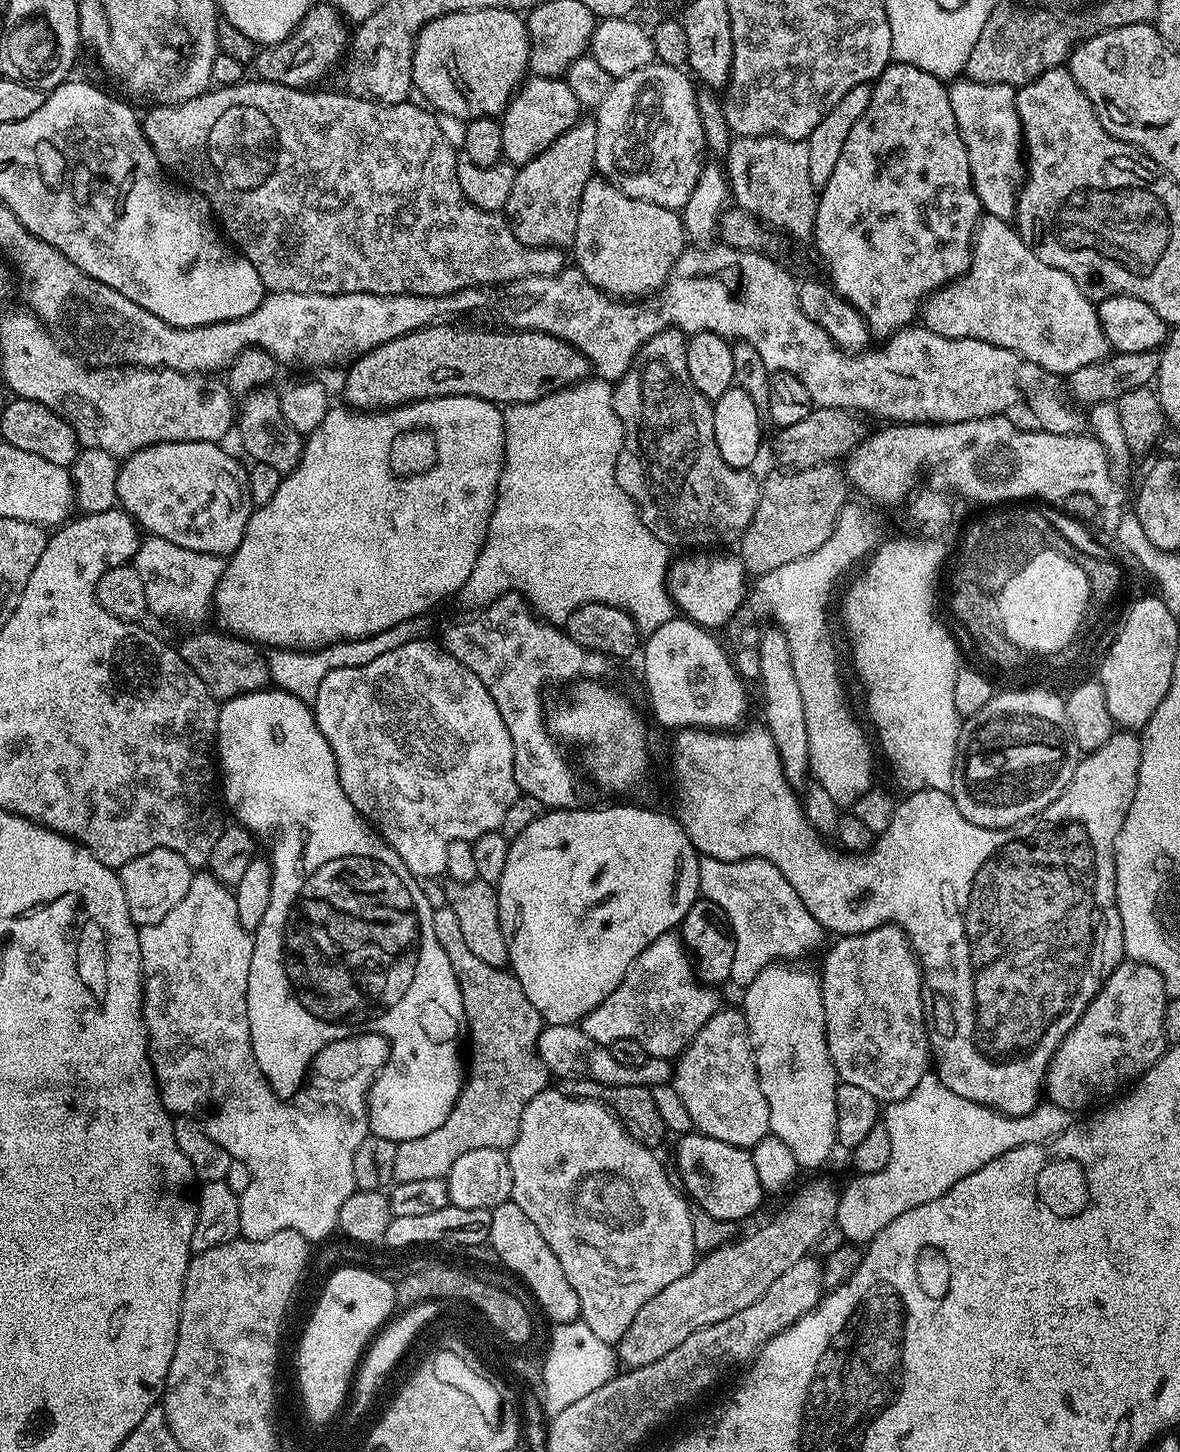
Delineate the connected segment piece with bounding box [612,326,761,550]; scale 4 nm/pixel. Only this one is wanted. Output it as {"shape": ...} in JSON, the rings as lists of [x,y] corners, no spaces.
{"shape":[[[665,327],[665,332],[657,331],[640,349],[635,357],[632,369],[621,380],[615,381],[614,391],[612,393],[612,401],[616,407],[618,418],[624,427],[624,448],[620,452],[620,457],[616,463],[616,477],[618,478],[618,486],[622,486],[622,490],[626,490],[626,494],[636,503],[636,507],[640,510],[642,522],[648,529],[662,541],[668,545],[669,549],[676,550],[708,550],[713,546],[726,546],[722,544],[735,545],[740,537],[750,526],[750,522],[756,513],[756,507],[760,501],[760,485],[759,479],[755,480],[751,475],[751,471],[743,468],[731,468],[724,461],[722,454],[718,454],[718,442],[714,442],[714,414],[712,413],[713,401],[707,400],[698,390],[698,386],[694,386],[694,382],[690,378],[690,370],[686,366],[686,343],[685,333],[671,327]]]}

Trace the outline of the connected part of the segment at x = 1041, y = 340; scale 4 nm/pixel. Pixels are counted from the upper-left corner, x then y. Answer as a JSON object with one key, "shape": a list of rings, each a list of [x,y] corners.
{"shape":[[[985,215],[981,219],[974,237],[972,265],[966,277],[927,297],[922,308],[922,320],[938,334],[981,340],[999,348],[1014,350],[1014,354],[1042,366],[1047,372],[1057,374],[1090,366],[1103,360],[1110,352],[1100,325],[1097,305],[1077,286],[1074,278],[1070,278],[1070,274],[1039,260],[1032,247],[1020,237],[1019,231],[1009,221],[997,216]]]}

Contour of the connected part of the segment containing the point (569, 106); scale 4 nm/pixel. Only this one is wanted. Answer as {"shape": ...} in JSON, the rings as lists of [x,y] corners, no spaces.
{"shape":[[[532,76],[520,85],[512,101],[502,113],[500,129],[502,130],[503,159],[517,166],[530,162],[550,146],[566,130],[570,130],[581,119],[582,109],[574,90],[570,90],[567,79]]]}

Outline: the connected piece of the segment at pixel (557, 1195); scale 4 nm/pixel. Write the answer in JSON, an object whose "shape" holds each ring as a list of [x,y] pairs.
{"shape":[[[555,1086],[545,1088],[542,1094],[538,1094],[538,1098],[530,1102],[530,1106],[526,1106],[526,1110],[522,1110],[520,1133],[511,1148],[507,1149],[507,1154],[512,1175],[511,1203],[517,1204],[526,1214],[526,1218],[530,1218],[534,1226],[538,1226],[538,1234],[546,1238],[546,1246],[550,1246],[558,1262],[562,1262],[562,1270],[566,1270],[566,1278],[570,1278],[570,1286],[574,1286],[574,1294],[578,1294],[580,1319],[586,1326],[590,1326],[599,1338],[602,1338],[602,1342],[611,1346],[615,1345],[624,1337],[626,1330],[634,1322],[634,1316],[638,1314],[638,1310],[642,1310],[642,1306],[646,1306],[646,1302],[650,1302],[654,1294],[666,1290],[670,1282],[678,1282],[678,1278],[682,1278],[696,1265],[698,1253],[694,1246],[693,1209],[688,1208],[689,1201],[685,1193],[677,1187],[674,1180],[674,1185],[672,1185],[667,1170],[660,1165],[660,1160],[656,1157],[657,1153],[647,1148],[642,1142],[635,1140],[619,1116],[607,1104],[599,1100],[581,1100],[578,1096],[567,1096],[563,1090]]]}

